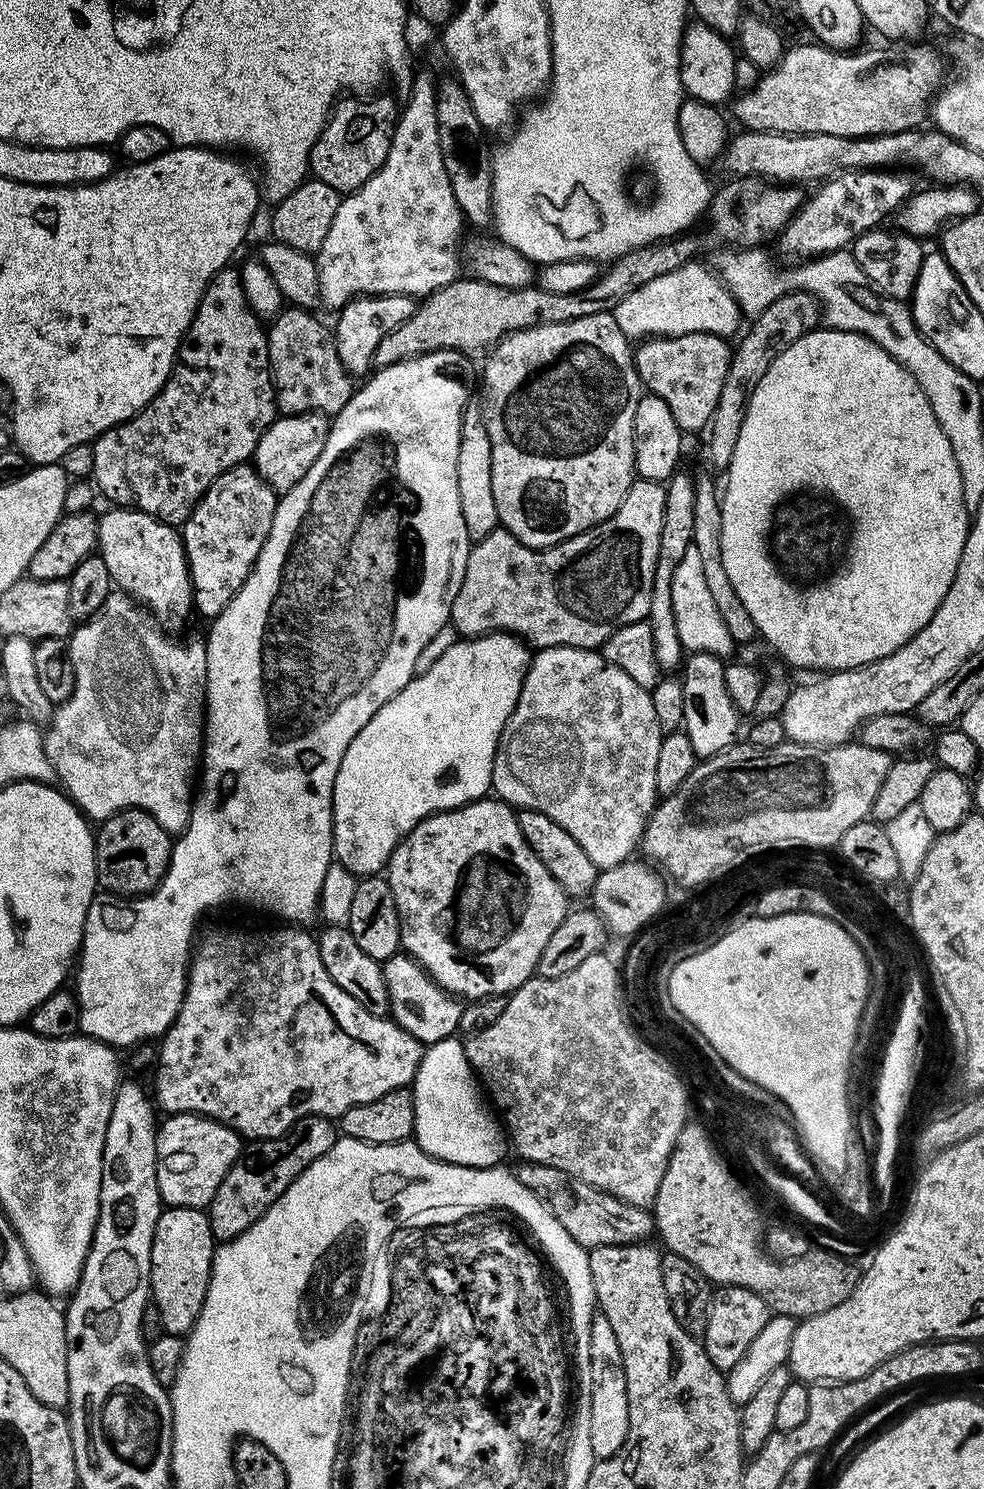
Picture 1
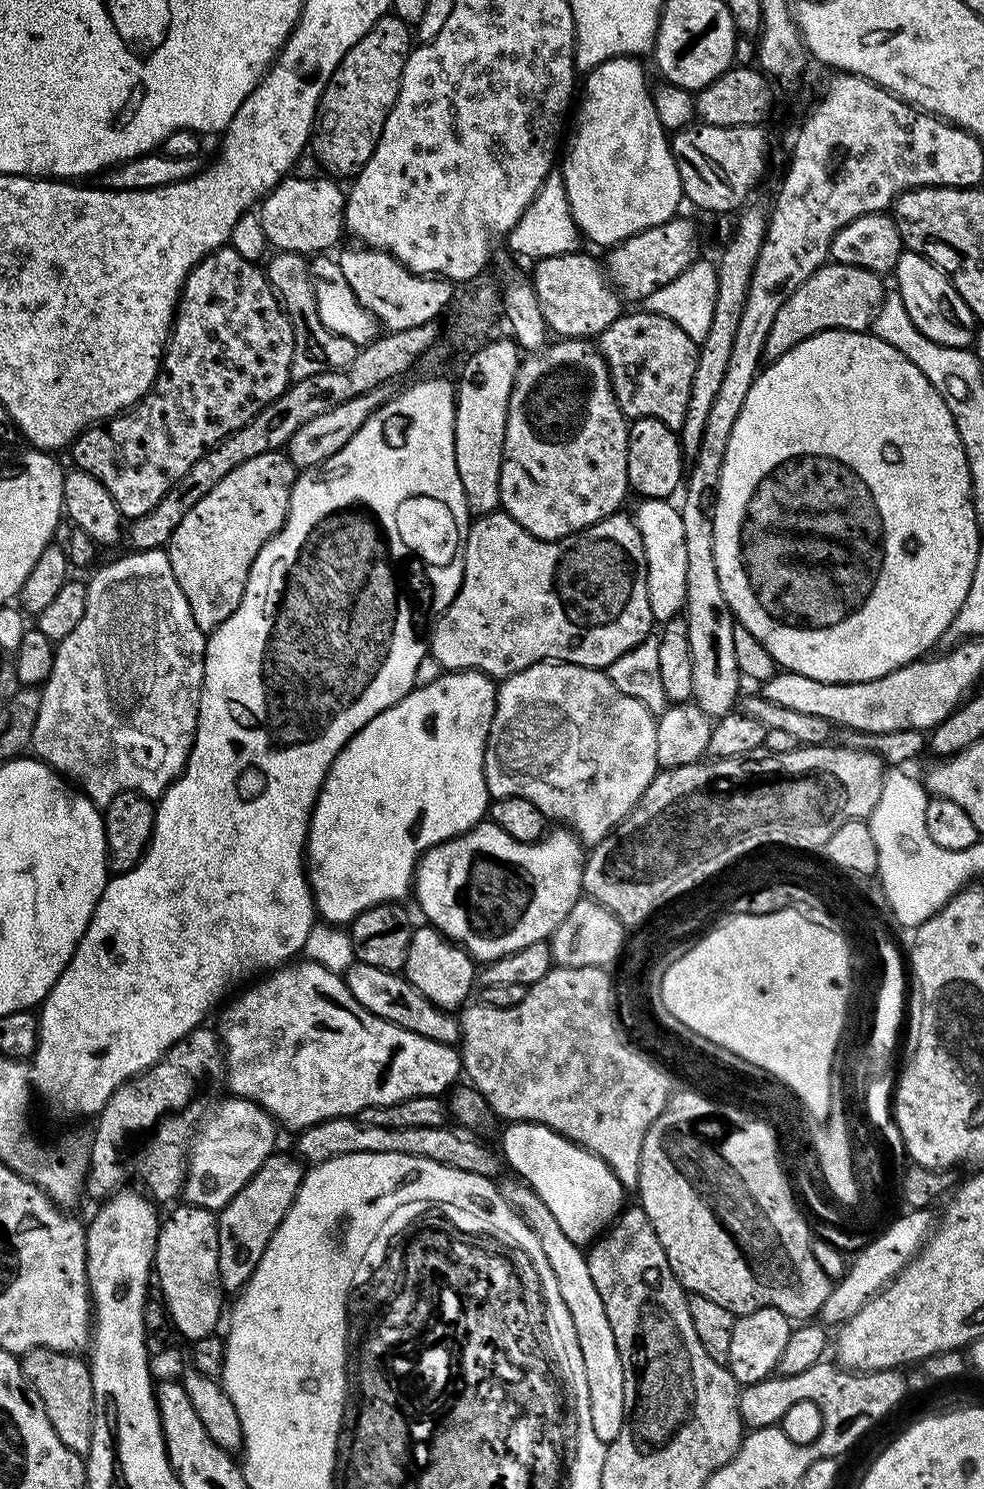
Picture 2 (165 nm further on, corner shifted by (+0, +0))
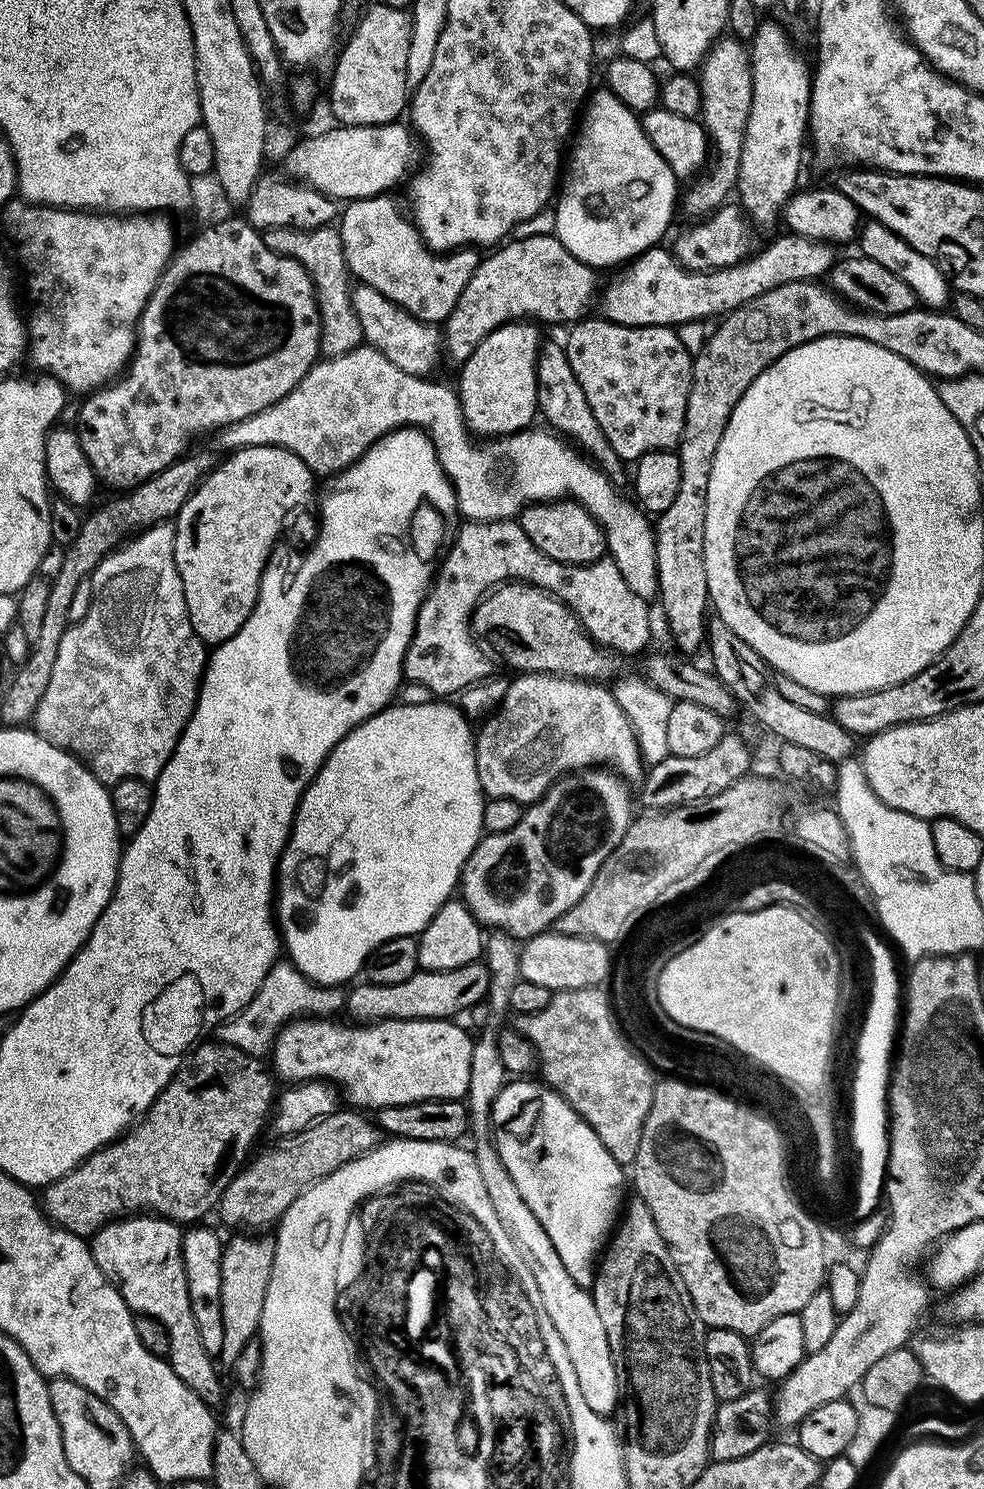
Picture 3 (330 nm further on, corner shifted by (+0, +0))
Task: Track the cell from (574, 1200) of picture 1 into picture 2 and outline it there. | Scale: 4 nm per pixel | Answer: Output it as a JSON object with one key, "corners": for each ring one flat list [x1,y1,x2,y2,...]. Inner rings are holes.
{"corners":[[339,1116,318,1122,314,1126,303,1129,296,1140,295,1151,301,1161,315,1166,330,1158,338,1158,342,1154,410,1154,414,1158,430,1158,430,1162,442,1162,442,1166,450,1166,454,1170,466,1170,466,1174,478,1174,496,1178,502,1168,502,1160,495,1151,491,1152,484,1144,475,1140,475,1135,465,1134,452,1126,408,1126,406,1128,390,1128,386,1126,370,1126,358,1118]]}

